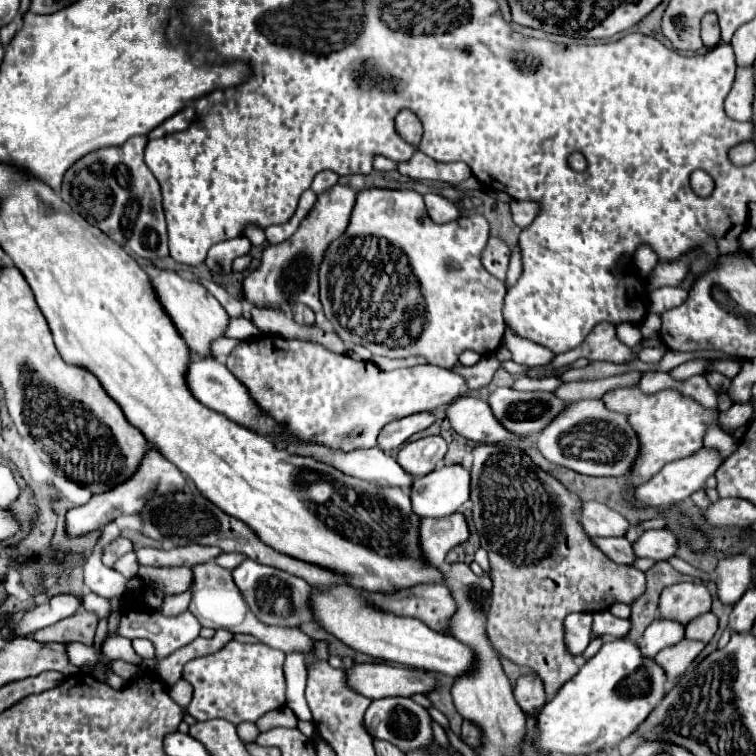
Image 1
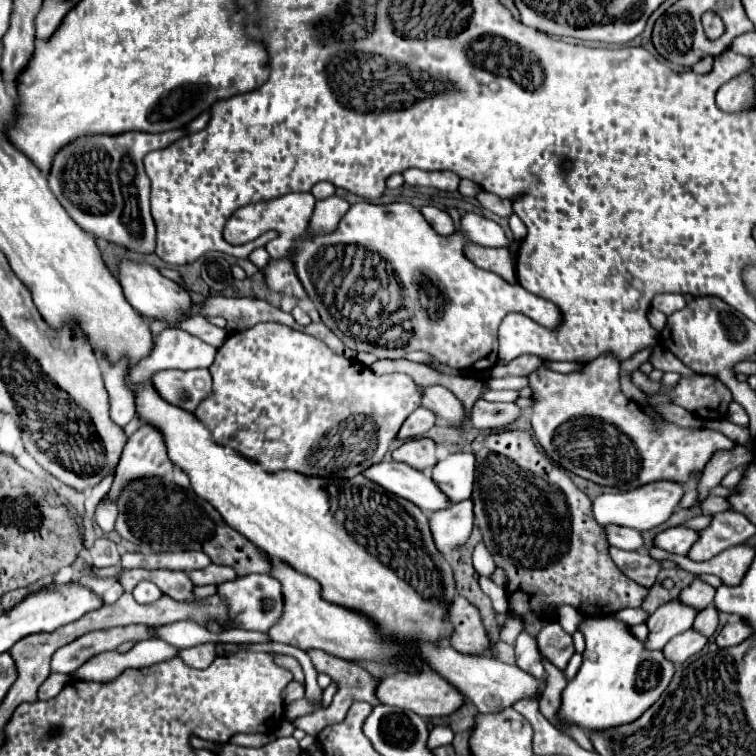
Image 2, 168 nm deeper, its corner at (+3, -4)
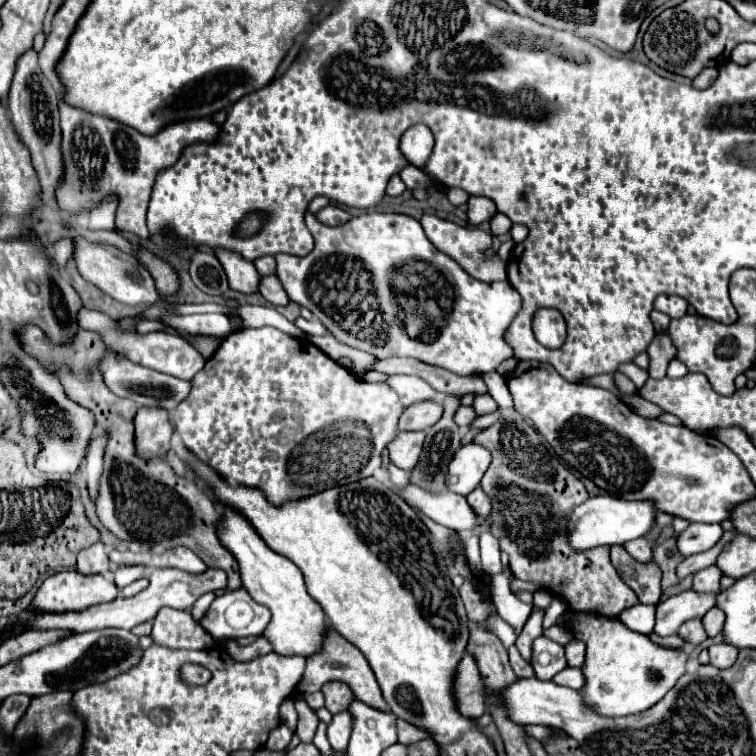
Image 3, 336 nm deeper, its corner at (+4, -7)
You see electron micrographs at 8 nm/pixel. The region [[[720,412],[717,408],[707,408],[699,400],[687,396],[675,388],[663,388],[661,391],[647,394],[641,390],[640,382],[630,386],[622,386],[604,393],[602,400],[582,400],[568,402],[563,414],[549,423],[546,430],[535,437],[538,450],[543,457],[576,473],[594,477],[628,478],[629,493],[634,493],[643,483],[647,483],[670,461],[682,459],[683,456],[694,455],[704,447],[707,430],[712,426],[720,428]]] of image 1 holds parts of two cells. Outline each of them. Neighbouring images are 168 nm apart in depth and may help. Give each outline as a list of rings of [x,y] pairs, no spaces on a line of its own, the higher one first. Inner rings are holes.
[[[640,382],[622,386],[604,393],[603,404],[609,411],[620,413],[627,419],[639,440],[639,451],[632,462],[626,478],[629,493],[634,493],[643,483],[647,483],[670,461],[694,455],[704,447],[707,430],[712,426],[720,428],[720,412],[717,408],[707,408],[699,400],[687,396],[675,388],[663,388],[661,391],[647,394],[641,390]]]
[[[602,400],[568,402],[563,414],[535,437],[543,457],[576,473],[594,477],[627,476],[639,451],[639,440],[626,418],[609,411]]]

